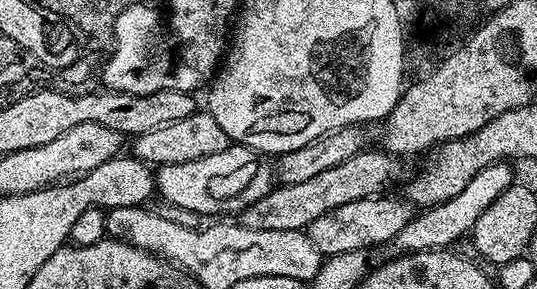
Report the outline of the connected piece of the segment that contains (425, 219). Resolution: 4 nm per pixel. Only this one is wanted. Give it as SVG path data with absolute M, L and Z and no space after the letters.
M508 160L490 164L482 168L482 172L478 172L478 176L474 176L474 180L470 180L470 184L466 184L466 188L462 188L462 192L458 192L454 200L446 200L437 206L421 209L412 217L410 224L406 224L406 228L402 228L398 236L394 236L394 240L390 243L391 249L396 249L393 251L401 255L455 247L457 245L455 242L463 234L464 237L471 235L478 216L482 216L482 212L486 212L486 208L490 208L490 204L494 204L494 200L498 200L498 196L502 196L506 188L514 185L512 166L513 163Z

